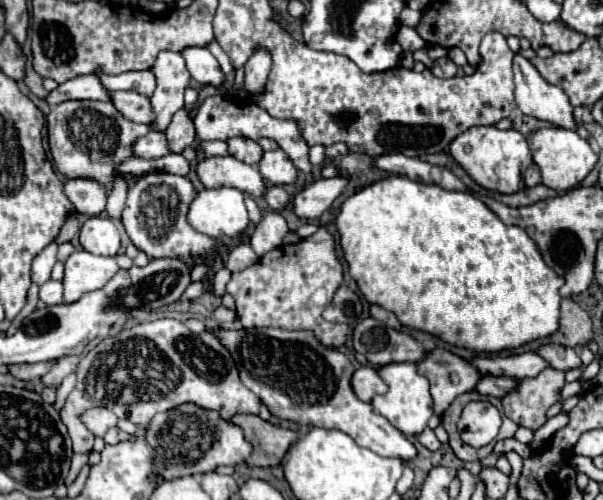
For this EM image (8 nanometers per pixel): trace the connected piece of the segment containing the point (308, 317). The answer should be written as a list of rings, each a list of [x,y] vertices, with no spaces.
[[[319,227],[311,237],[281,245],[247,269],[233,273],[227,283],[227,293],[235,299],[237,317],[243,327],[273,325],[283,329],[311,329],[323,345],[341,347],[347,337],[347,325],[321,319],[323,307],[331,301],[341,281],[343,267],[335,255],[333,237],[325,227]]]

